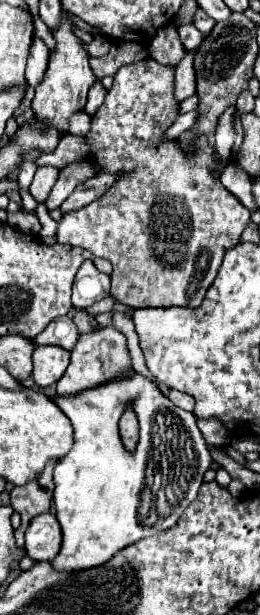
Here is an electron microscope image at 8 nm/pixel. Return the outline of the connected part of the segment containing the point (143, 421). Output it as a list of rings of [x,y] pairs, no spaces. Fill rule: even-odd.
[[[144,376],[132,380],[116,380],[76,396],[54,396],[54,402],[70,418],[74,426],[74,446],[54,468],[54,508],[62,528],[62,546],[50,562],[56,572],[80,572],[106,564],[118,550],[158,532],[172,528],[186,506],[198,496],[204,472],[212,464],[206,440],[202,438],[192,412],[176,408],[172,400]],[[126,408],[132,408],[140,424],[140,442],[134,454],[126,452],[118,436],[118,420]]]

